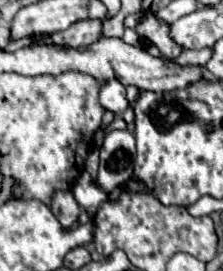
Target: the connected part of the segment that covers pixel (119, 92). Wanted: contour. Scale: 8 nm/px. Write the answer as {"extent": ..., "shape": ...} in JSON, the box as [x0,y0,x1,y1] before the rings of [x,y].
{"extent":[100,80,128,114],"shape":[[[106,80],[100,86],[100,104],[106,110],[112,110],[114,114],[122,114],[128,108],[126,100],[126,88],[118,80]]]}

